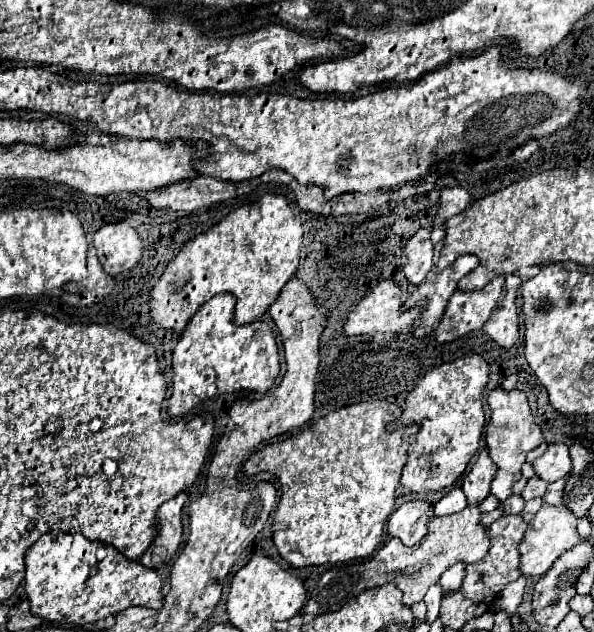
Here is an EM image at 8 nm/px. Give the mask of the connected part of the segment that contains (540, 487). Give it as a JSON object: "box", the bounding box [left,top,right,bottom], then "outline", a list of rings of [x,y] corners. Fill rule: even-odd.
{"box":[520,475,548,501],"outline":[[[534,475],[532,479],[528,479],[528,485],[526,485],[526,489],[524,489],[520,495],[522,495],[526,501],[528,501],[528,499],[534,499],[534,497],[542,497],[542,495],[546,493],[546,485],[548,485],[546,481],[542,481],[540,477]]]}

